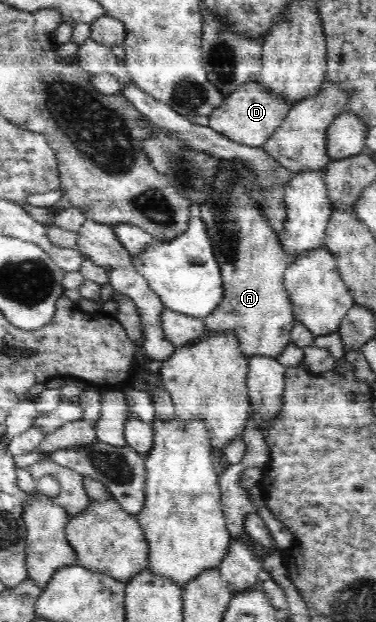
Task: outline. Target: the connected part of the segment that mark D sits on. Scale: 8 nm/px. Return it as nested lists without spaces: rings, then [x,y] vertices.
[[[249,81],[236,90],[208,116],[208,126],[233,141],[261,148],[281,125],[292,105],[283,97],[270,93],[261,82]]]

